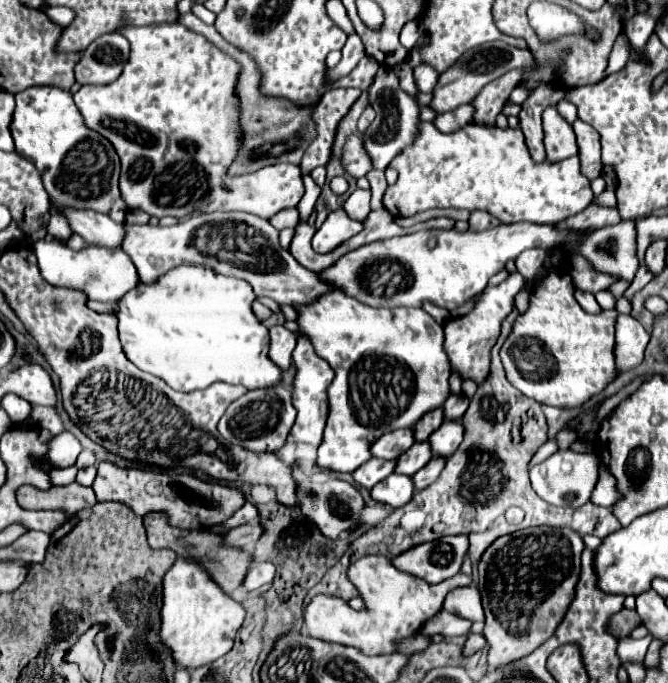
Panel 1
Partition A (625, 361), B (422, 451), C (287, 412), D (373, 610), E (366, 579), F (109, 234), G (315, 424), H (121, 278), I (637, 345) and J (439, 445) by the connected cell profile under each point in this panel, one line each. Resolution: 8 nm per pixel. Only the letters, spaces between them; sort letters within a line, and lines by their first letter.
A I
B
C
D E
F
G
H
J

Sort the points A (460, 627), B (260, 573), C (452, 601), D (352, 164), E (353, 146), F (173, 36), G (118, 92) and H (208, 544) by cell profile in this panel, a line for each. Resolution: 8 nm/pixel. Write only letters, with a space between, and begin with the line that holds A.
A
B
C
D E
F G
H

